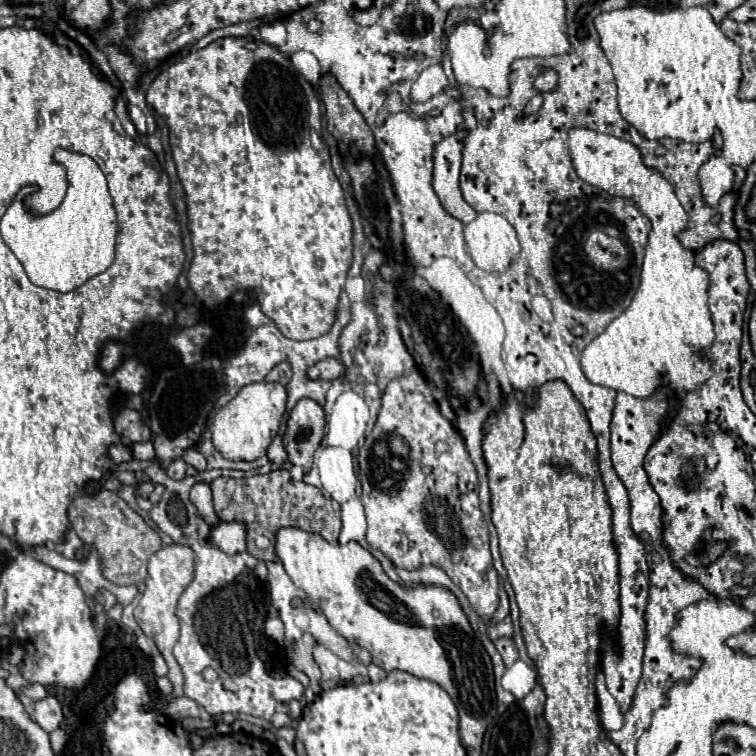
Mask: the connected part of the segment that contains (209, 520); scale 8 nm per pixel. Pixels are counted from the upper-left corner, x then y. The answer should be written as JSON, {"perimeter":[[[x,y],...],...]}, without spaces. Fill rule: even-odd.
{"perimeter":[[[196,484],[192,486],[190,490],[190,498],[198,510],[198,516],[208,524],[208,526],[216,526],[218,522],[218,516],[212,508],[212,492],[210,492],[210,486],[208,484]]]}

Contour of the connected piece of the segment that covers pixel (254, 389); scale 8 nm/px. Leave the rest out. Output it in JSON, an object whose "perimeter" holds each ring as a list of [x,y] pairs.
{"perimeter":[[[258,382],[244,386],[234,400],[222,406],[210,426],[212,444],[226,460],[246,460],[266,456],[272,438],[278,434],[286,410],[286,388],[276,382]]]}

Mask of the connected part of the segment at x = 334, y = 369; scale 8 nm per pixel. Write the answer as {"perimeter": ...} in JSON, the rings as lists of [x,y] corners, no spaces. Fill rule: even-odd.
{"perimeter":[[[326,358],[326,360],[320,360],[314,366],[310,366],[308,372],[306,372],[306,376],[308,376],[308,380],[320,380],[320,378],[322,380],[334,380],[342,372],[344,372],[344,366],[342,366],[340,360]]]}

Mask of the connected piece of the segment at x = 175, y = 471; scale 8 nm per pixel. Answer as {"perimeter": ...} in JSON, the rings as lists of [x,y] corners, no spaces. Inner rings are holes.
{"perimeter":[[[178,458],[178,460],[174,460],[170,466],[168,466],[168,474],[170,474],[170,478],[174,478],[174,480],[180,480],[180,478],[184,478],[186,476],[186,462],[182,460],[182,458]]]}

